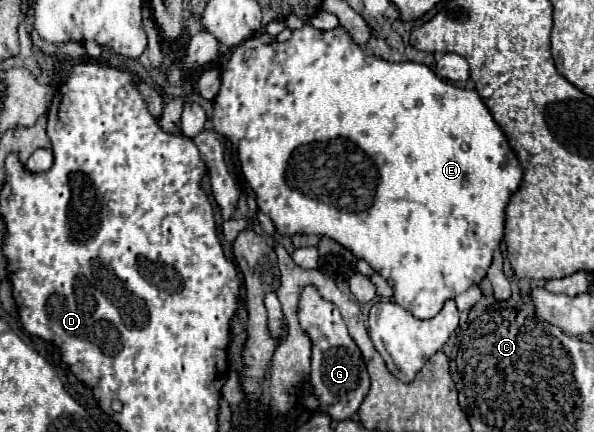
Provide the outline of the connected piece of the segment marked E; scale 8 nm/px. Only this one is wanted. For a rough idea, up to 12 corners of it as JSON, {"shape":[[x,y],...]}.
{"shape":[[343,31],[251,37],[215,131],[281,235],[417,319],[523,173],[477,91]]}

